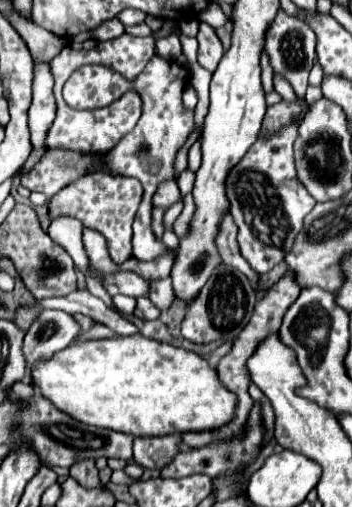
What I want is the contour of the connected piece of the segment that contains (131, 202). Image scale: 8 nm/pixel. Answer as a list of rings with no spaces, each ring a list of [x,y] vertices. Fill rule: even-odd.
[[[103,172],[103,174],[89,174],[71,182],[71,186],[63,188],[59,194],[53,196],[49,210],[51,214],[71,214],[77,220],[81,220],[85,228],[99,230],[109,240],[111,258],[117,264],[121,264],[131,258],[131,238],[133,238],[131,224],[135,220],[141,198],[143,188],[135,178],[111,176]]]

